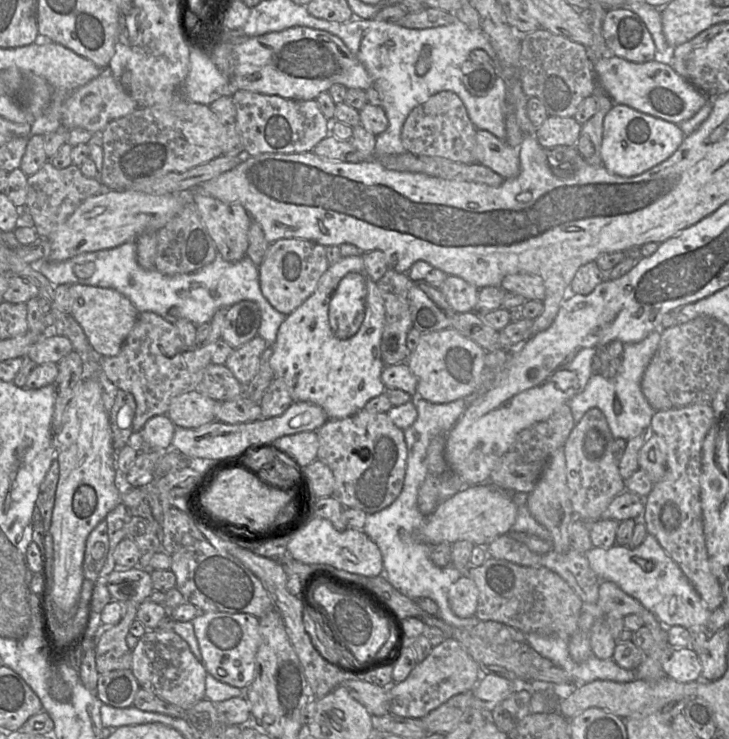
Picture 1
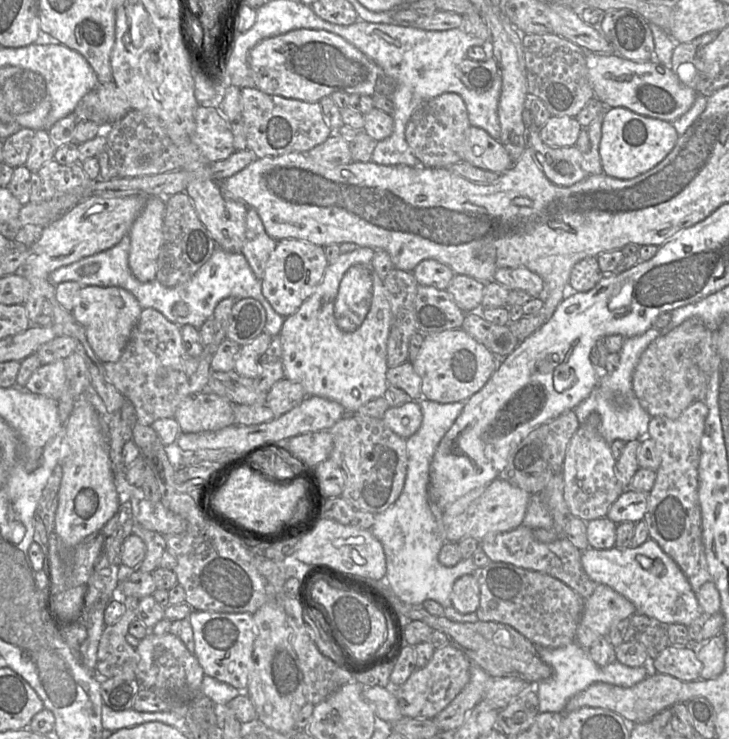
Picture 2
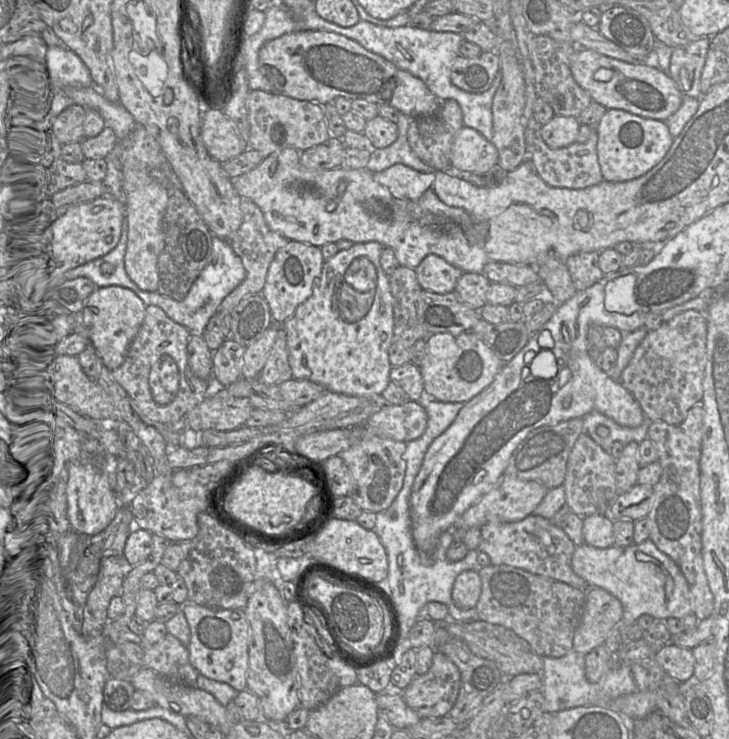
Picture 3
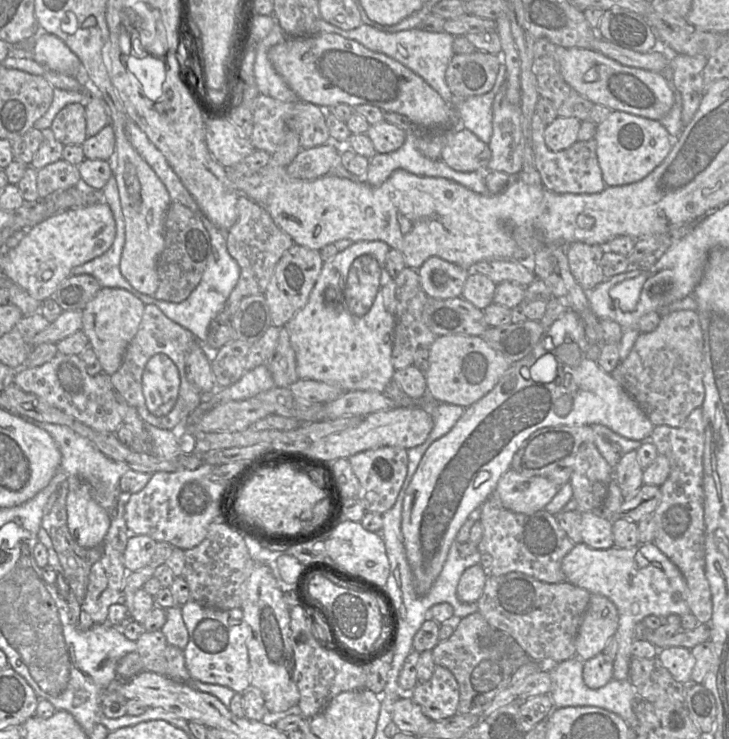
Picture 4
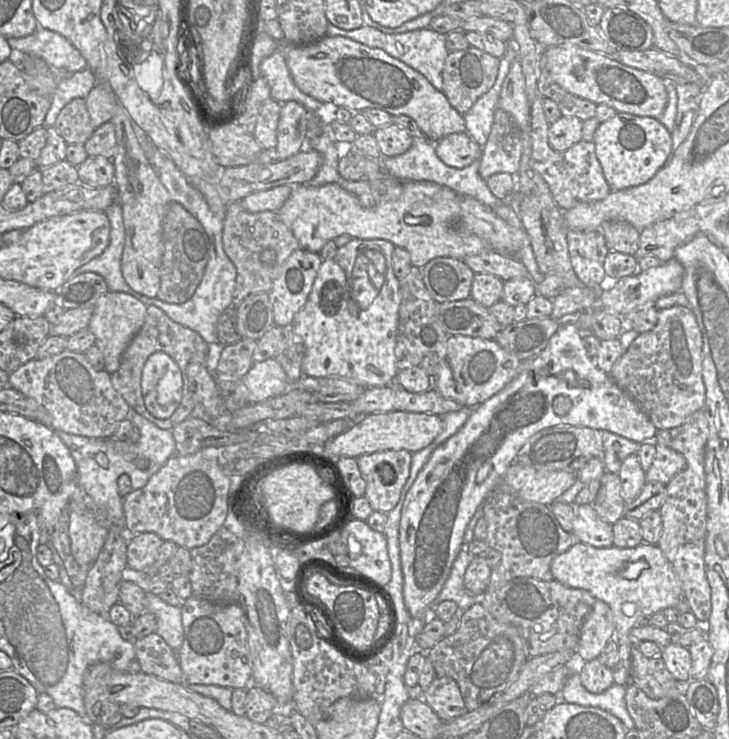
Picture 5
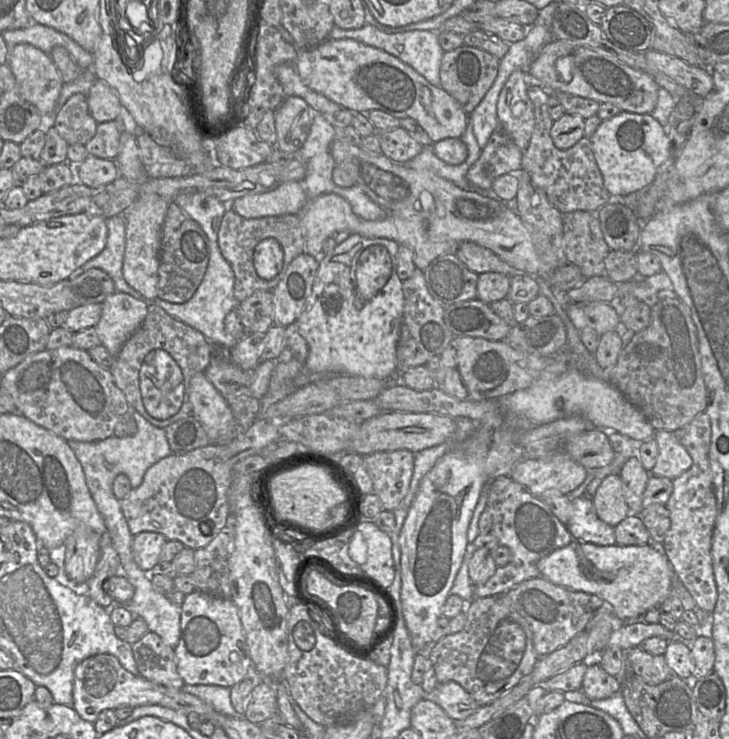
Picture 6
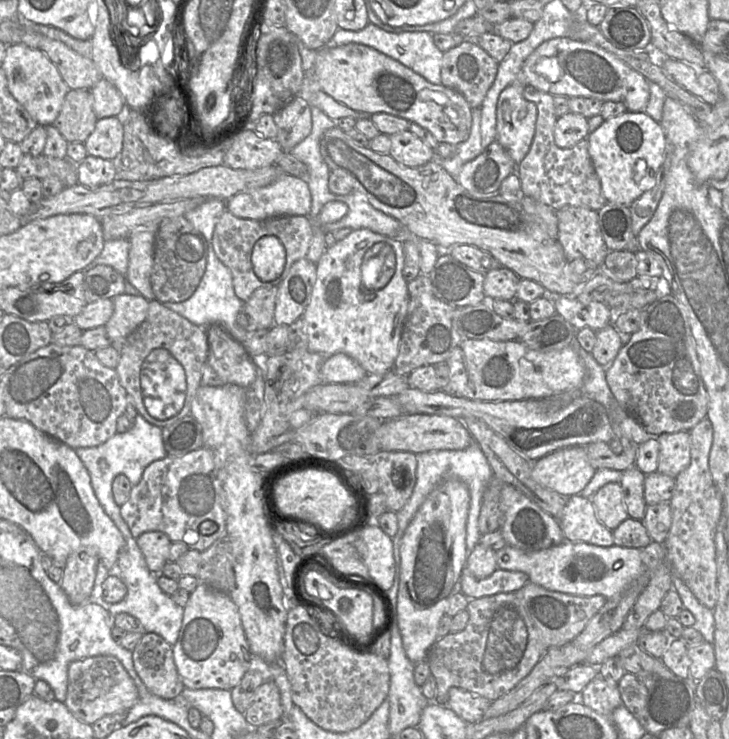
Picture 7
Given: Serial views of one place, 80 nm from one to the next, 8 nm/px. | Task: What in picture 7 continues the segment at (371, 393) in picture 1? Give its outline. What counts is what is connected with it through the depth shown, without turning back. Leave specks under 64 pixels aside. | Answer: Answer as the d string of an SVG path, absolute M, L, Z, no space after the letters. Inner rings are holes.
M366 228L355 229L344 239L336 241L333 246L326 249L316 263L316 281L312 289L310 301L304 310L302 319L305 323L305 333L308 339L307 349L324 357L337 353L344 353L358 362L367 374L385 374L394 368L395 359L399 353L399 345L409 304L408 283L403 277L404 251L403 241L397 237L390 237L373 232Z

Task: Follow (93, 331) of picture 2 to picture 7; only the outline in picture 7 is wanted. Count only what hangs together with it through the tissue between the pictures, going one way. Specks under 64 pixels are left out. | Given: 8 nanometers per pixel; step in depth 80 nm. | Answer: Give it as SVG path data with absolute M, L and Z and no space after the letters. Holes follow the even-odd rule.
M125 293L115 296L112 301L114 312L105 328L111 345L119 347L126 337L146 319L149 301L141 295Z

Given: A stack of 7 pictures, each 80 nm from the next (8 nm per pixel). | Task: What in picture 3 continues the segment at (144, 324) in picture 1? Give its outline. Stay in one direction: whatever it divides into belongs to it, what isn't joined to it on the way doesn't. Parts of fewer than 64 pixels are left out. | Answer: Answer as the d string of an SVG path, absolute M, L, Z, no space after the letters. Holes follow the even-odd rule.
M146 306L143 322L123 363L112 371L113 379L124 389L144 423L175 424L207 396L225 388L212 376L202 380L193 374L187 357L190 336L187 328L171 320L161 308Z

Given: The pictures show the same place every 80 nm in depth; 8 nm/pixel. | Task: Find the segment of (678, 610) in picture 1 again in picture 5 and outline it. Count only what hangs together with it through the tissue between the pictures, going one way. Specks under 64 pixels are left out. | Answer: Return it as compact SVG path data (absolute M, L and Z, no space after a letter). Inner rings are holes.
M577 541L552 560L550 570L553 580L571 588L584 589L611 608L619 648L619 660L612 669L614 683L627 686L631 683L632 652L635 646L630 640L631 630L653 614L670 607L677 608L684 597L671 563L657 544L641 543L632 548L615 545L596 548Z

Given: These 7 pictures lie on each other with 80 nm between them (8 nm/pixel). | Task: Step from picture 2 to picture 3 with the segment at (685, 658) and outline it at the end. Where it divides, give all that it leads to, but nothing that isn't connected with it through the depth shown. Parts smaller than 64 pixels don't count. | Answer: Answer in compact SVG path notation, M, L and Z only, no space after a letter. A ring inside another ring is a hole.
M670 643L656 652L653 658L675 680L686 682L694 676L695 657L692 649Z

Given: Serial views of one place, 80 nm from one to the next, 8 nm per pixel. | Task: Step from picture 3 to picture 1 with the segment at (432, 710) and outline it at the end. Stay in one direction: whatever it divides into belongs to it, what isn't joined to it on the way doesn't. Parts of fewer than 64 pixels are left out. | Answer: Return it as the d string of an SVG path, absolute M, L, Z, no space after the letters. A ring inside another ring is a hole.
M446 637L439 645L432 647L428 656L415 665L405 680L386 688L389 712L405 718L422 719L451 697L472 691L481 676L479 665L463 646L457 640Z

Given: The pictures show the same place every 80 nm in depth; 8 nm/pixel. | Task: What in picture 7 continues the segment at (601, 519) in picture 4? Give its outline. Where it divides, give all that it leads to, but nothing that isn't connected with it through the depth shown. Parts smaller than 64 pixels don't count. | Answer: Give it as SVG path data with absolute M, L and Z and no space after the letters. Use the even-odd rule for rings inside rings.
M581 495L567 497L558 522L566 541L586 542L601 547L614 545L613 532L598 520L591 498Z

